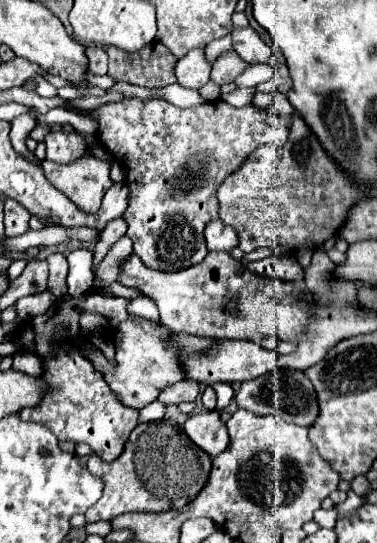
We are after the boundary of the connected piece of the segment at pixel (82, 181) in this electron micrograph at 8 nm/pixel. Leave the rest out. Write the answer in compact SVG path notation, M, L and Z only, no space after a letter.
M83 156L71 164L45 160L41 166L45 178L87 214L99 210L105 192L113 184L109 178L111 162L93 156Z

